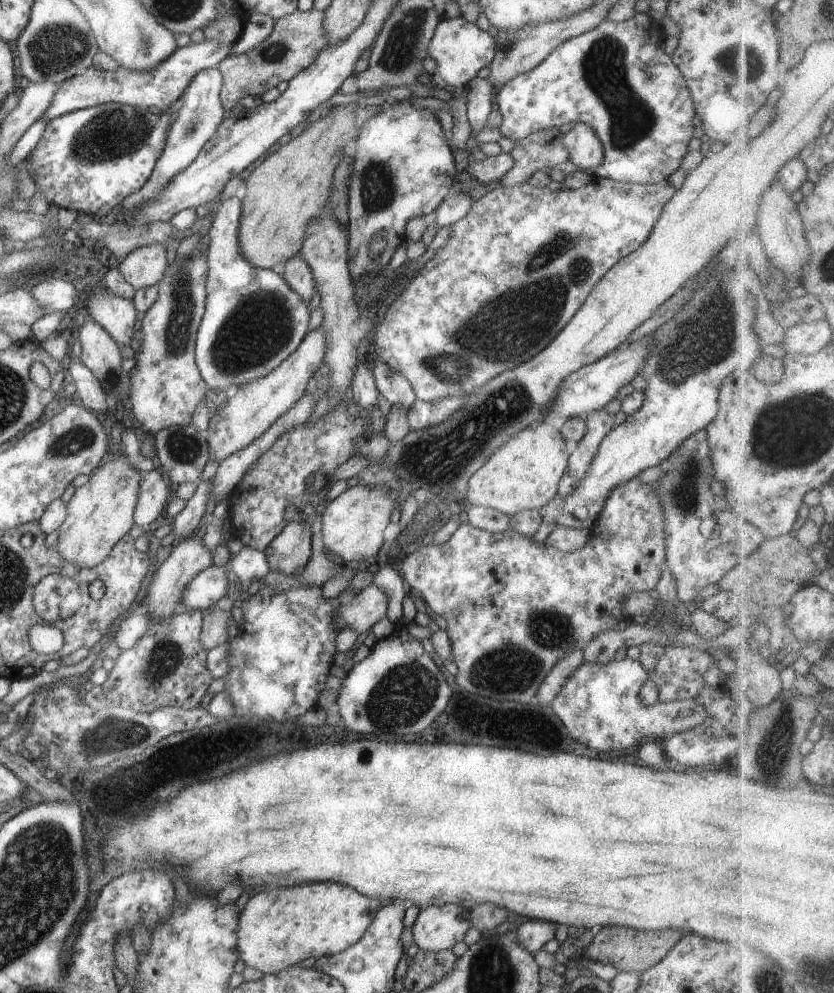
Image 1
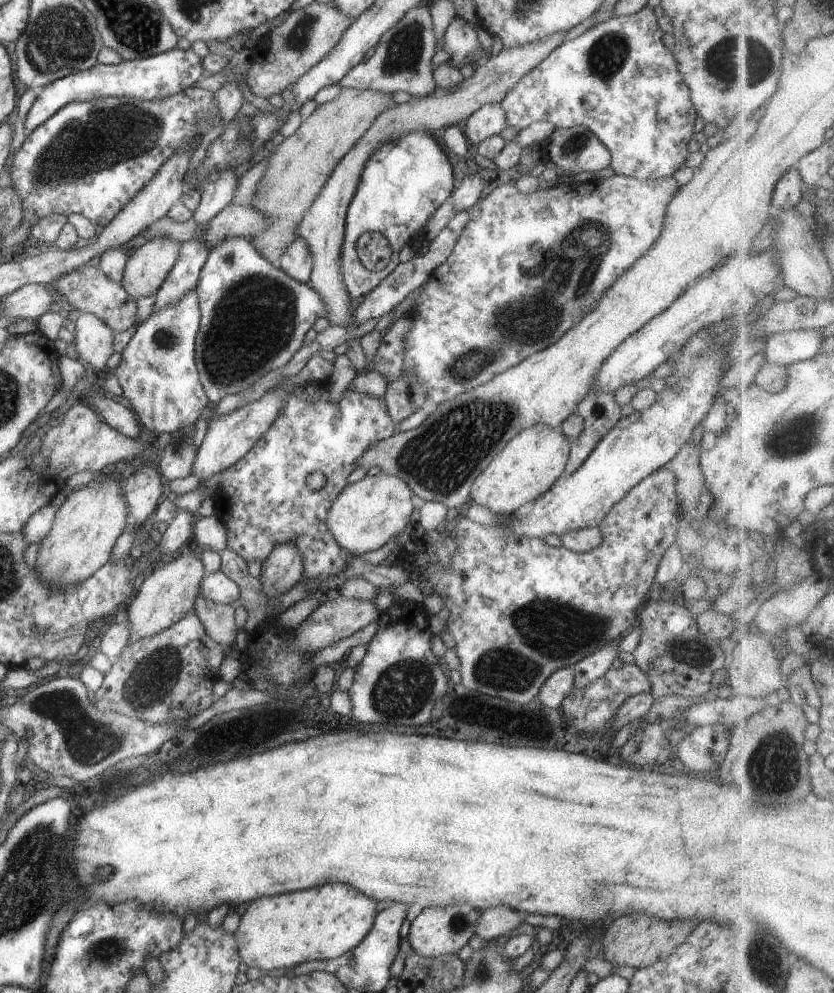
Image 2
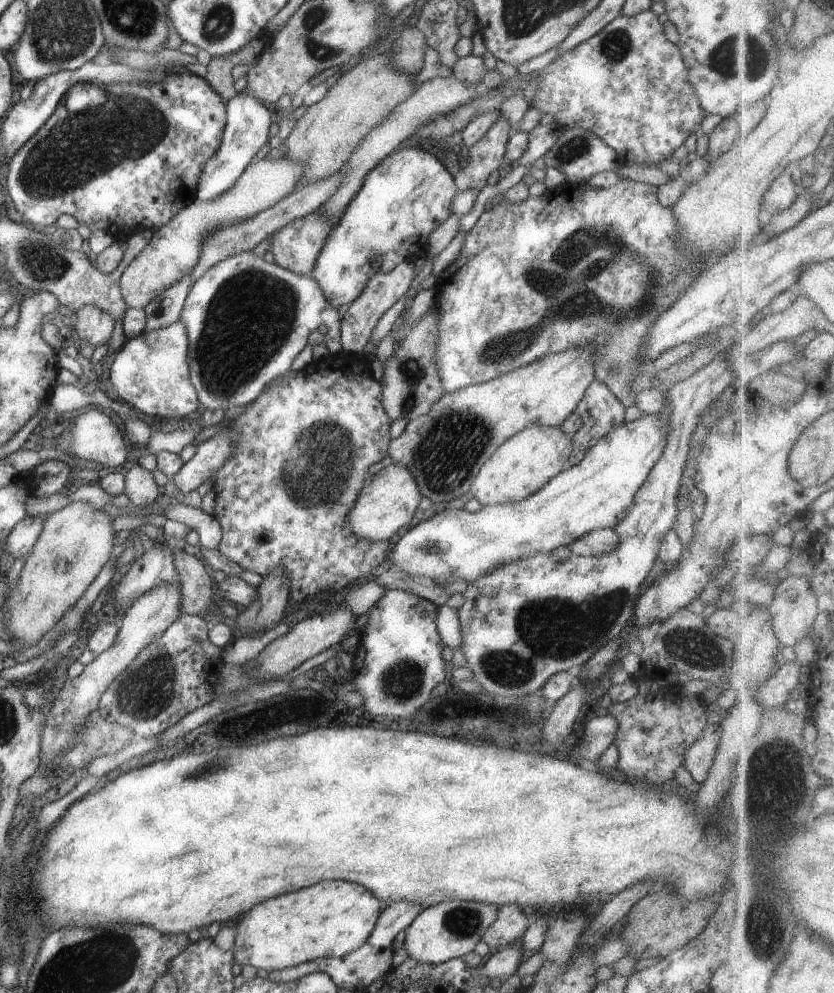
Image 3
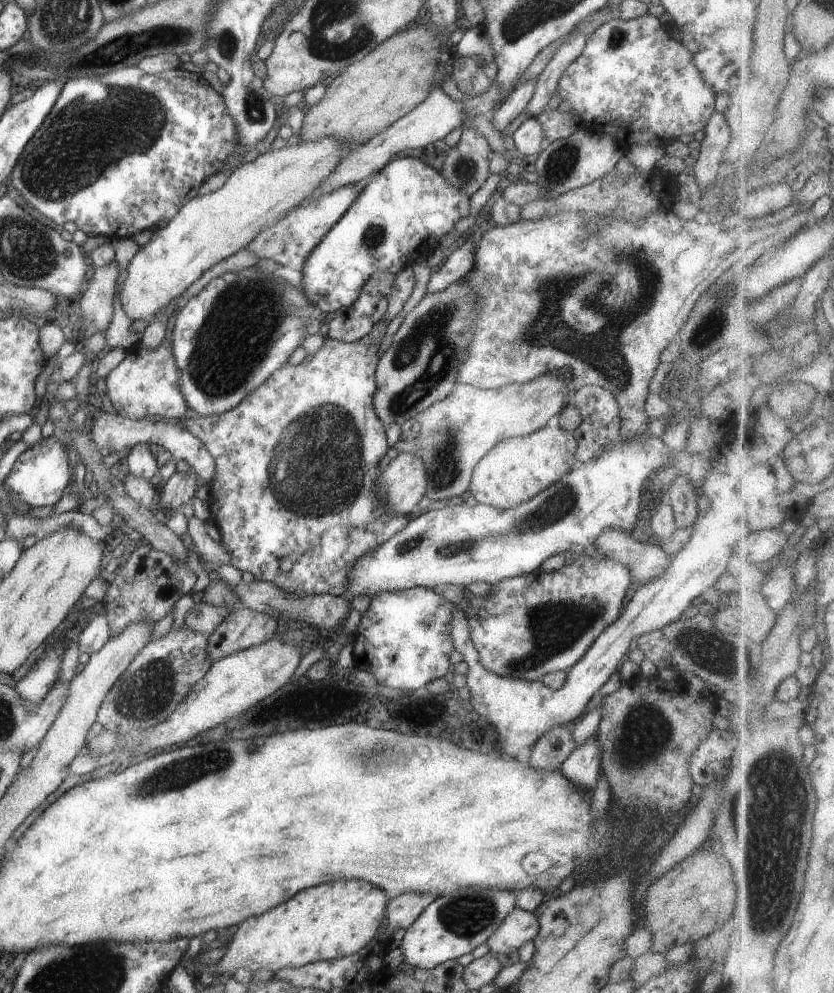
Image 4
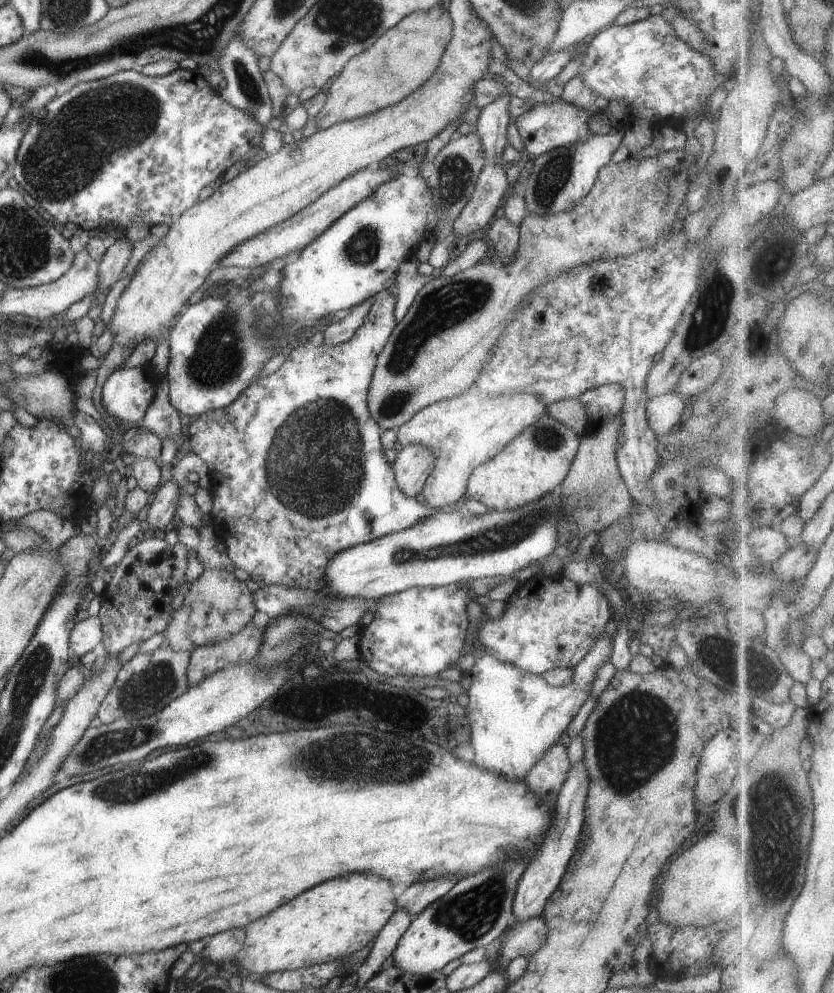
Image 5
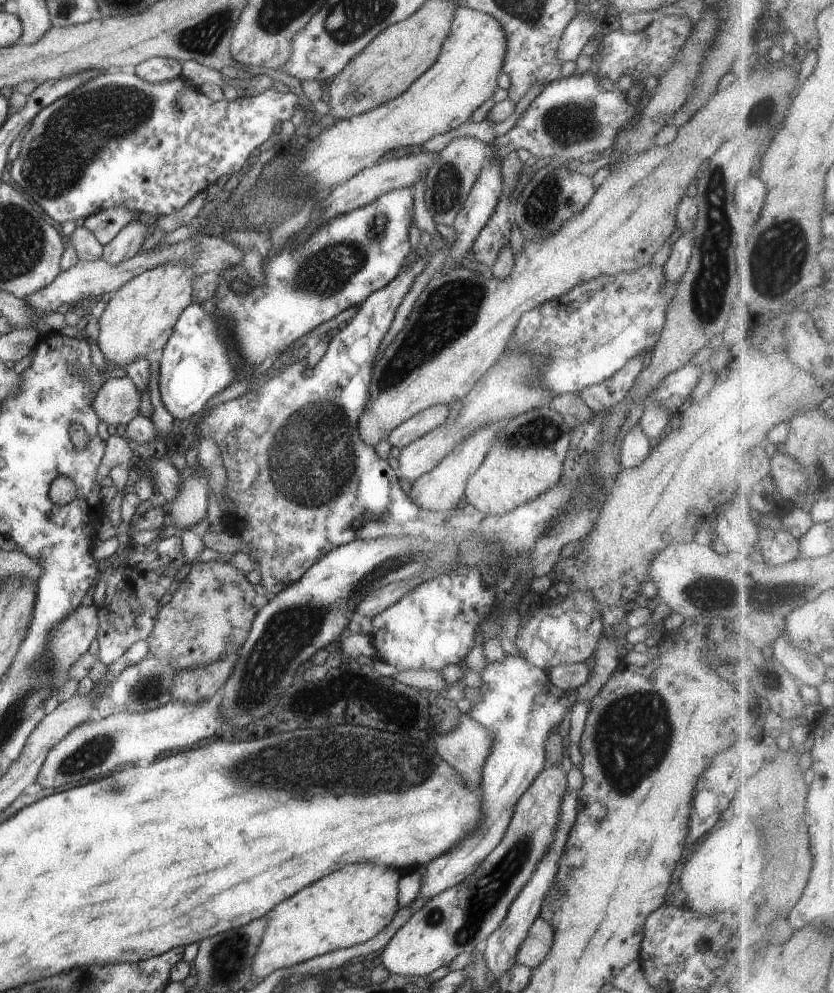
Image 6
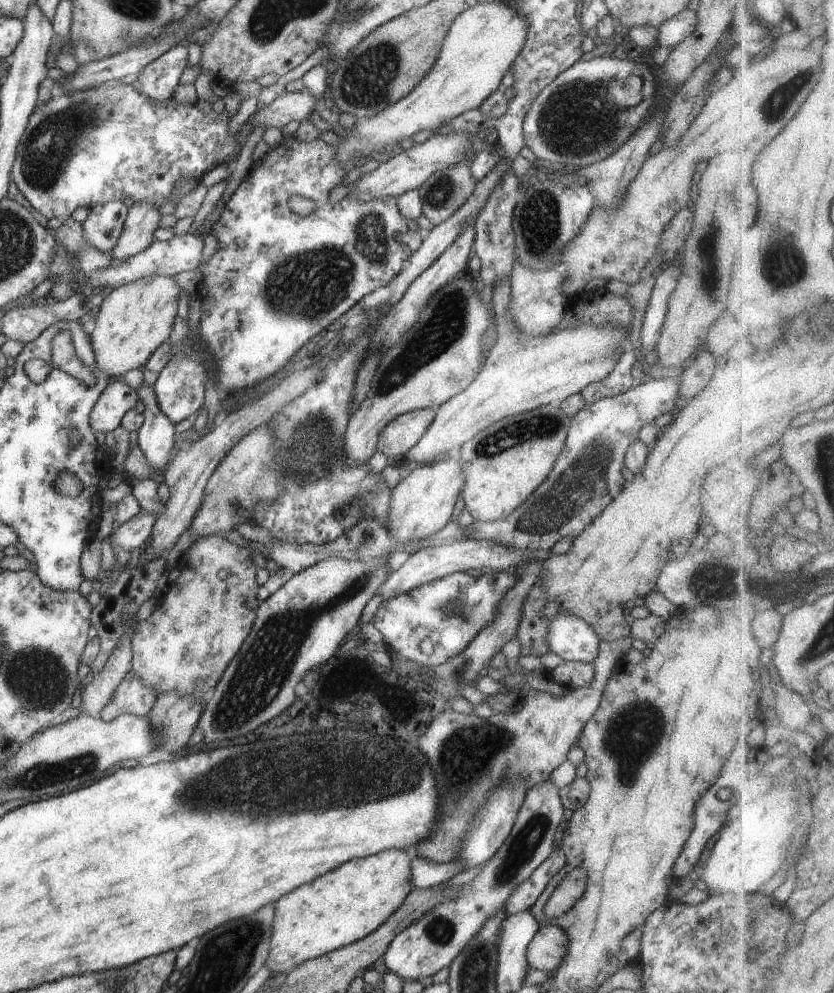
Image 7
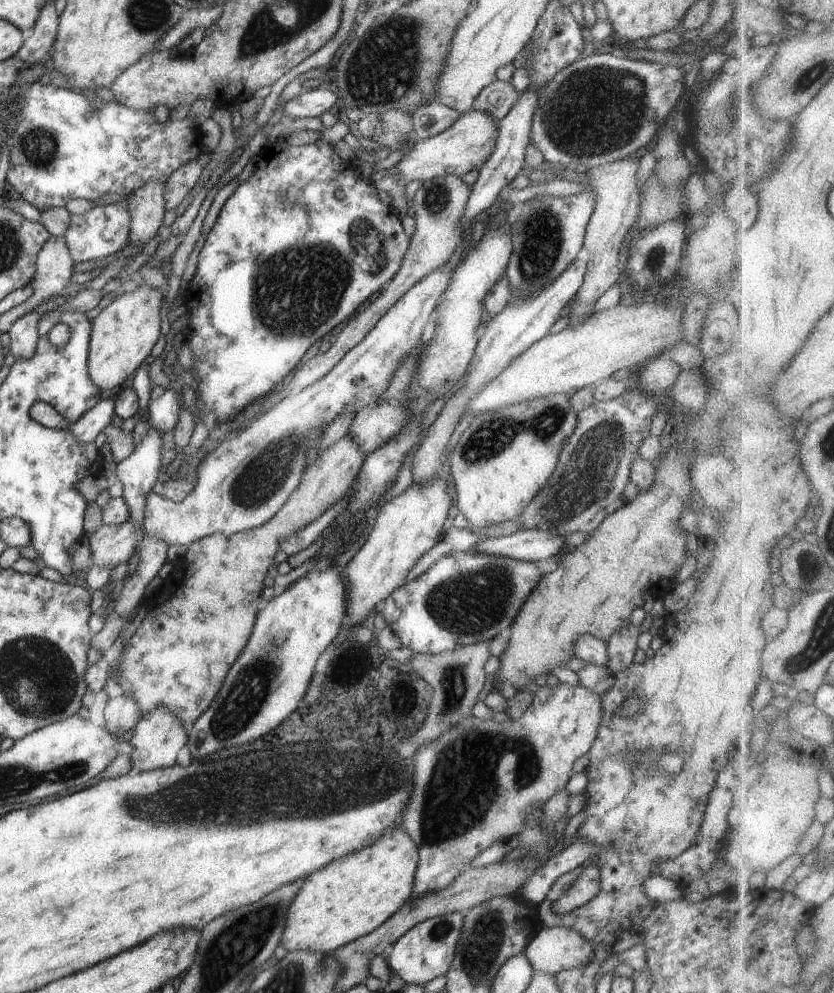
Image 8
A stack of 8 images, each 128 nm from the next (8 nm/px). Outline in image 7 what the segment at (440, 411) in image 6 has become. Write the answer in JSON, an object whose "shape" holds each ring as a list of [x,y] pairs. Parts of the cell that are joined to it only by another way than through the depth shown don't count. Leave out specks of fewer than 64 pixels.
{"shape":[[[418,409],[397,416],[379,432],[376,450],[388,458],[404,456],[424,436],[436,413],[436,409]]]}

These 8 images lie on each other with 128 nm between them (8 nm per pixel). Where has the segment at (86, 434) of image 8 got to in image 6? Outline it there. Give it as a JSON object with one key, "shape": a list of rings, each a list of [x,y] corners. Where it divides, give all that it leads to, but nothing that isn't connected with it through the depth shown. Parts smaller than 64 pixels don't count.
{"shape":[[[128,377],[106,379],[93,400],[93,410],[108,426],[124,426],[140,416],[141,393]]]}

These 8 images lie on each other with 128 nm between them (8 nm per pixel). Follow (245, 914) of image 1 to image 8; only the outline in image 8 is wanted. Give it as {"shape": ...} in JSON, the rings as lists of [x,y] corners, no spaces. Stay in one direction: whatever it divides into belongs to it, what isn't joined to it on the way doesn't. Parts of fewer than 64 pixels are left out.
{"shape":[[[398,825],[384,831],[378,840],[368,846],[337,858],[310,873],[288,907],[281,944],[288,951],[300,949],[333,953],[338,947],[375,931],[410,900],[418,861],[418,845],[410,838],[408,831]]]}

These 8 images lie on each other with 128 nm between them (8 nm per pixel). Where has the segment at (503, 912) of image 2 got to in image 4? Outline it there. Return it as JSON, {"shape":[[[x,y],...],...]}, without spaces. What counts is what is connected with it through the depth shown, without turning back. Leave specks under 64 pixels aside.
{"shape":[[[516,907],[505,921],[494,931],[486,941],[489,952],[506,959],[519,952],[519,948],[533,941],[539,933],[538,919],[533,912]]]}

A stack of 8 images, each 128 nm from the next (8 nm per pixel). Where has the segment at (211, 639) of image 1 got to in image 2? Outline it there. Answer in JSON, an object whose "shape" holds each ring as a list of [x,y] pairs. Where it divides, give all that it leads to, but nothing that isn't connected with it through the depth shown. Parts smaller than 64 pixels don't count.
{"shape":[[[202,593],[197,594],[193,612],[205,626],[212,640],[221,644],[226,650],[235,643],[238,626],[234,617],[235,605],[223,605],[207,599]]]}

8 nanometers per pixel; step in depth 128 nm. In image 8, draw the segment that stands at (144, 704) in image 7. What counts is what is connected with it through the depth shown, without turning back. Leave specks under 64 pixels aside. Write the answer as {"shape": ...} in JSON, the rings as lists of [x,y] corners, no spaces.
{"shape":[[[129,696],[109,699],[104,711],[105,729],[114,736],[124,737],[132,732],[142,715],[137,702]]]}

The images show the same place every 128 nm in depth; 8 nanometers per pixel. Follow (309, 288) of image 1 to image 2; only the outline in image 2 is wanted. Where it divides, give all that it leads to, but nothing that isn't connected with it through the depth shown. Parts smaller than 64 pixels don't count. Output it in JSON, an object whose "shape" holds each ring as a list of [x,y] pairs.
{"shape":[[[304,237],[296,238],[285,248],[282,256],[274,262],[288,276],[297,281],[308,282],[313,269],[314,257]]]}

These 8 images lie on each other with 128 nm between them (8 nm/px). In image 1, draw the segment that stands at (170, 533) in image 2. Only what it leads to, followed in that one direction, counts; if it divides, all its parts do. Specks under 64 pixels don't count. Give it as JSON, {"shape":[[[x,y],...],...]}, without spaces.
{"shape":[[[209,481],[198,482],[198,487],[185,508],[170,520],[171,533],[176,538],[188,539],[198,530],[198,524],[206,512],[206,501],[209,499]]]}

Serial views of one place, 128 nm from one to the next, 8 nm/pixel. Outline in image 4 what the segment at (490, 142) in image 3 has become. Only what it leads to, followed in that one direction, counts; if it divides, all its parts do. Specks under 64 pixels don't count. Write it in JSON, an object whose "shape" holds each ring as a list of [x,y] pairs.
{"shape":[[[537,78],[524,81],[519,87],[514,89],[514,92],[507,98],[506,101],[500,104],[500,108],[492,114],[492,124],[496,130],[502,131],[518,116],[523,108],[529,103],[529,100],[534,96]]]}

